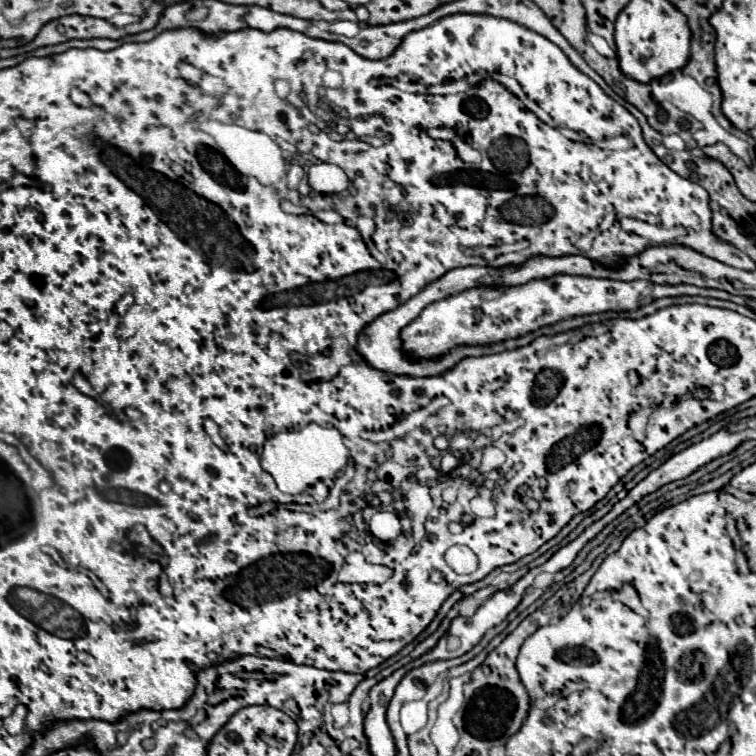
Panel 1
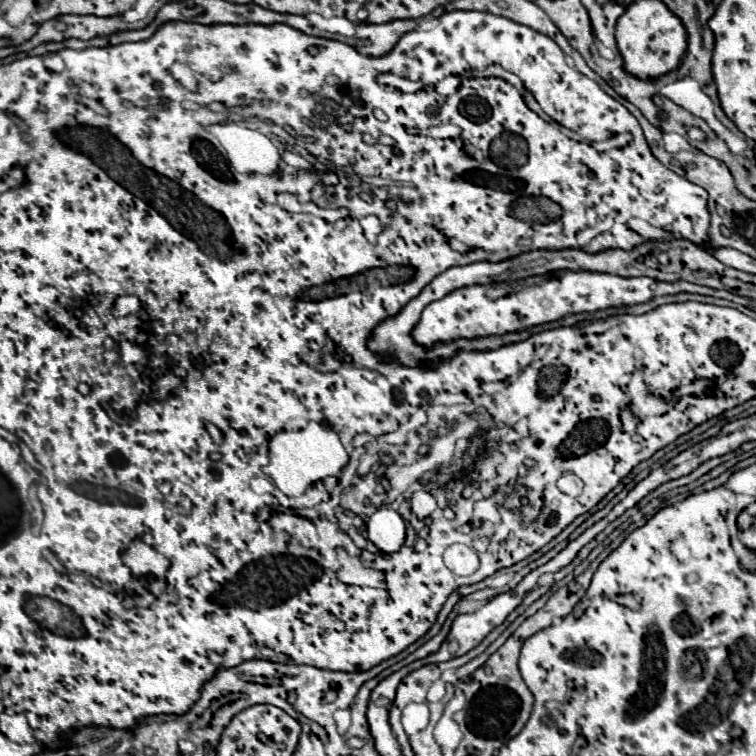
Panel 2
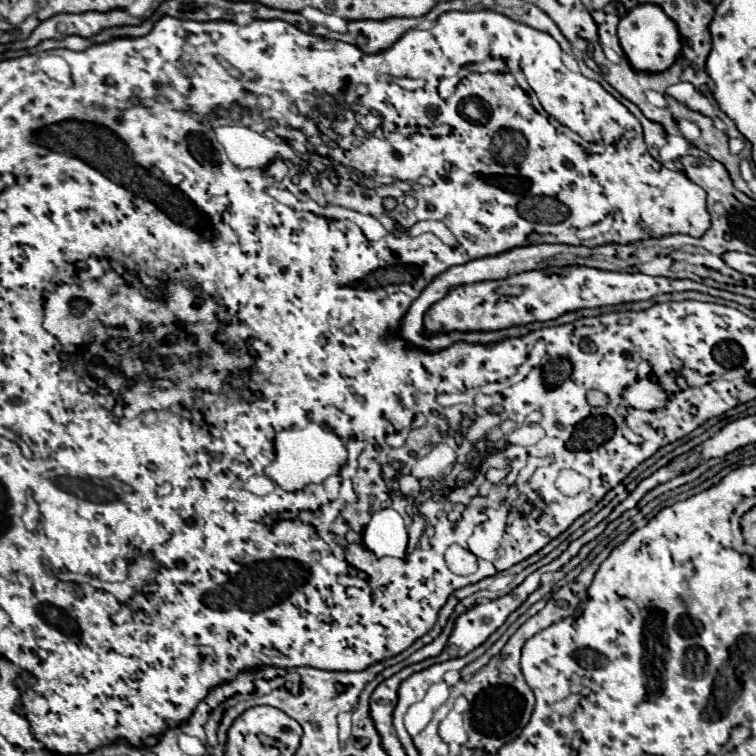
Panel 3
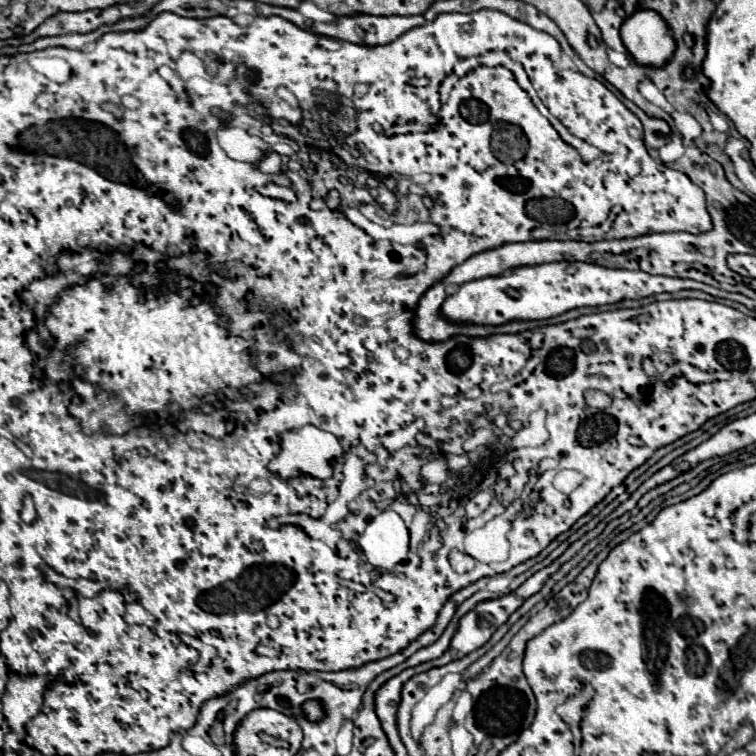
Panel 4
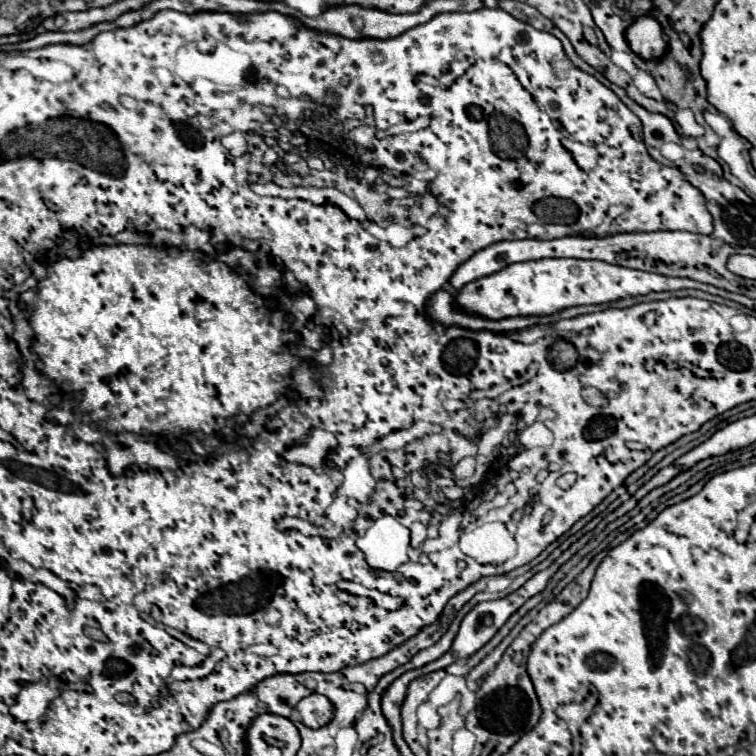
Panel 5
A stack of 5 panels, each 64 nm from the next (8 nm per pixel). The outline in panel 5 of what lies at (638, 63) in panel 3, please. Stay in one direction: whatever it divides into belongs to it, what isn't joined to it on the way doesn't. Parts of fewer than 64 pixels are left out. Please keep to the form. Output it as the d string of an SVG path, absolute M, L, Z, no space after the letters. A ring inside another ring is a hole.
M654 16L638 18L632 28L628 30L628 42L630 48L642 56L642 58L660 58L666 48L666 40L662 34L662 28Z

